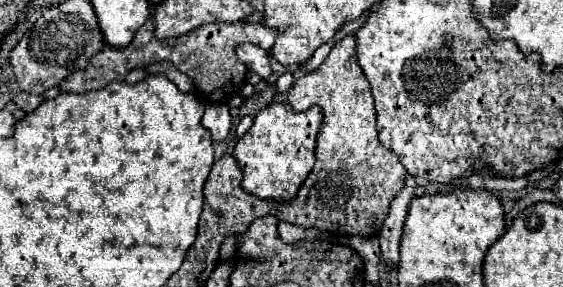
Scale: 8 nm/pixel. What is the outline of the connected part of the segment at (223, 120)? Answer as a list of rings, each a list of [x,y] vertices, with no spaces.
[[[208,103],[202,117],[202,125],[210,129],[214,143],[224,141],[232,127],[232,115],[228,103]]]

